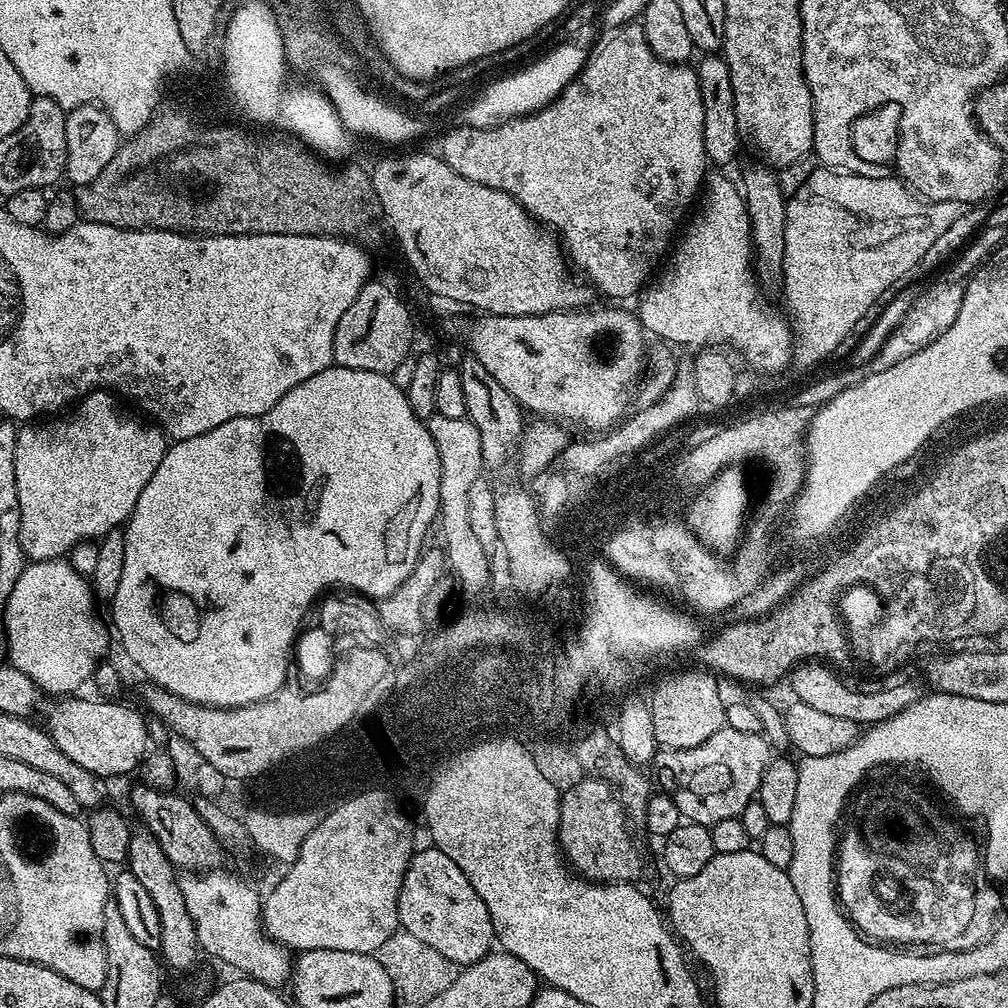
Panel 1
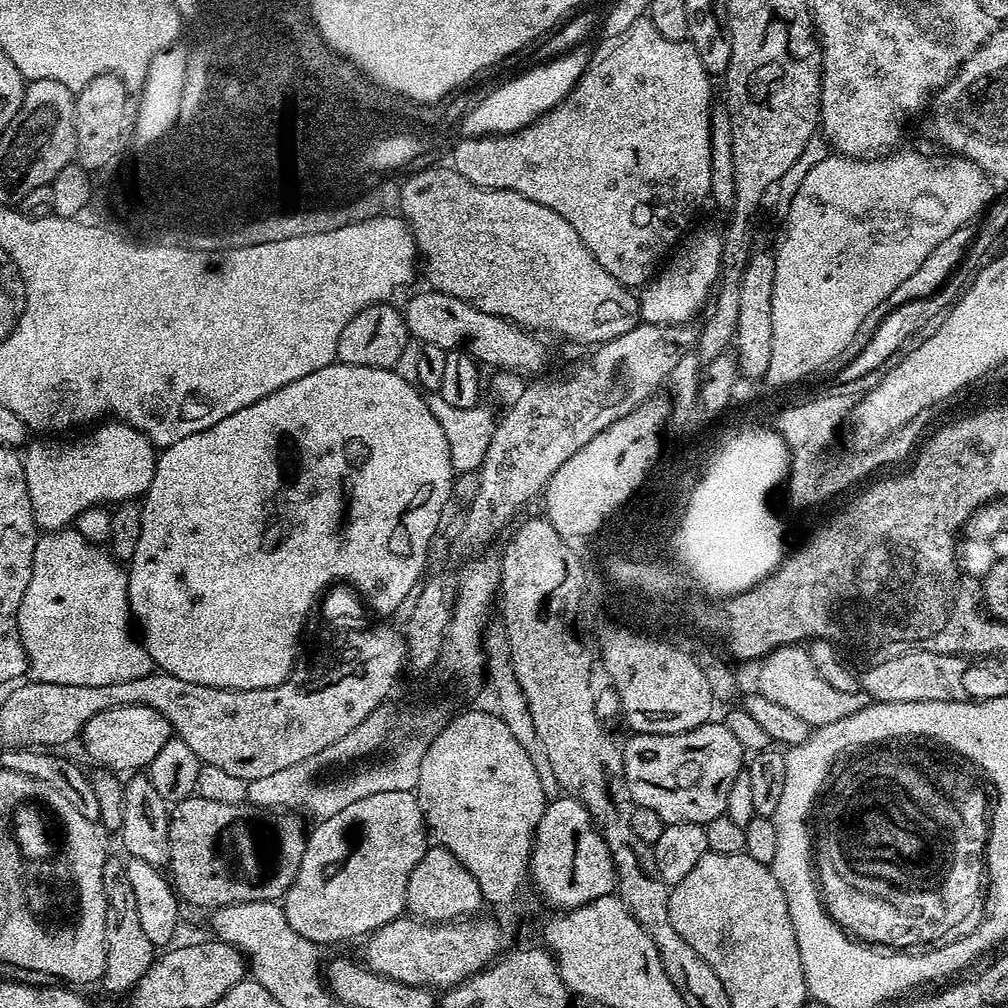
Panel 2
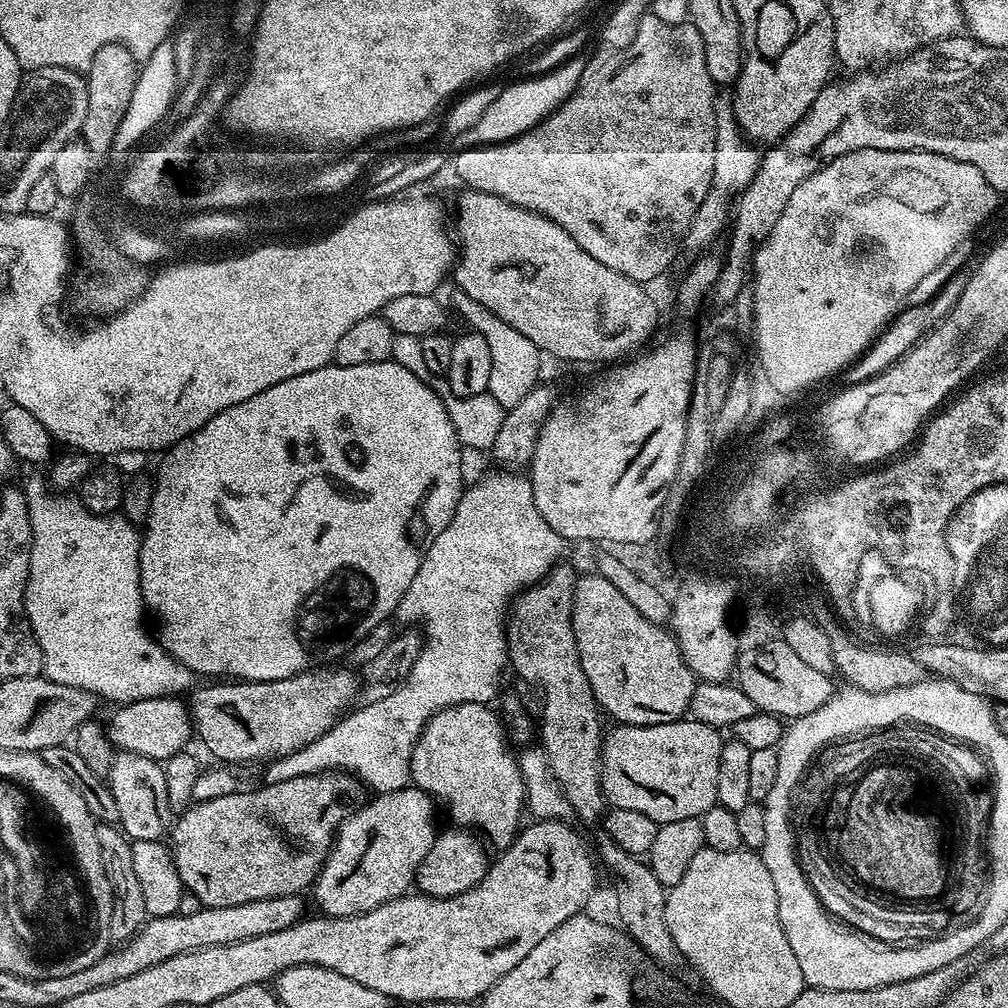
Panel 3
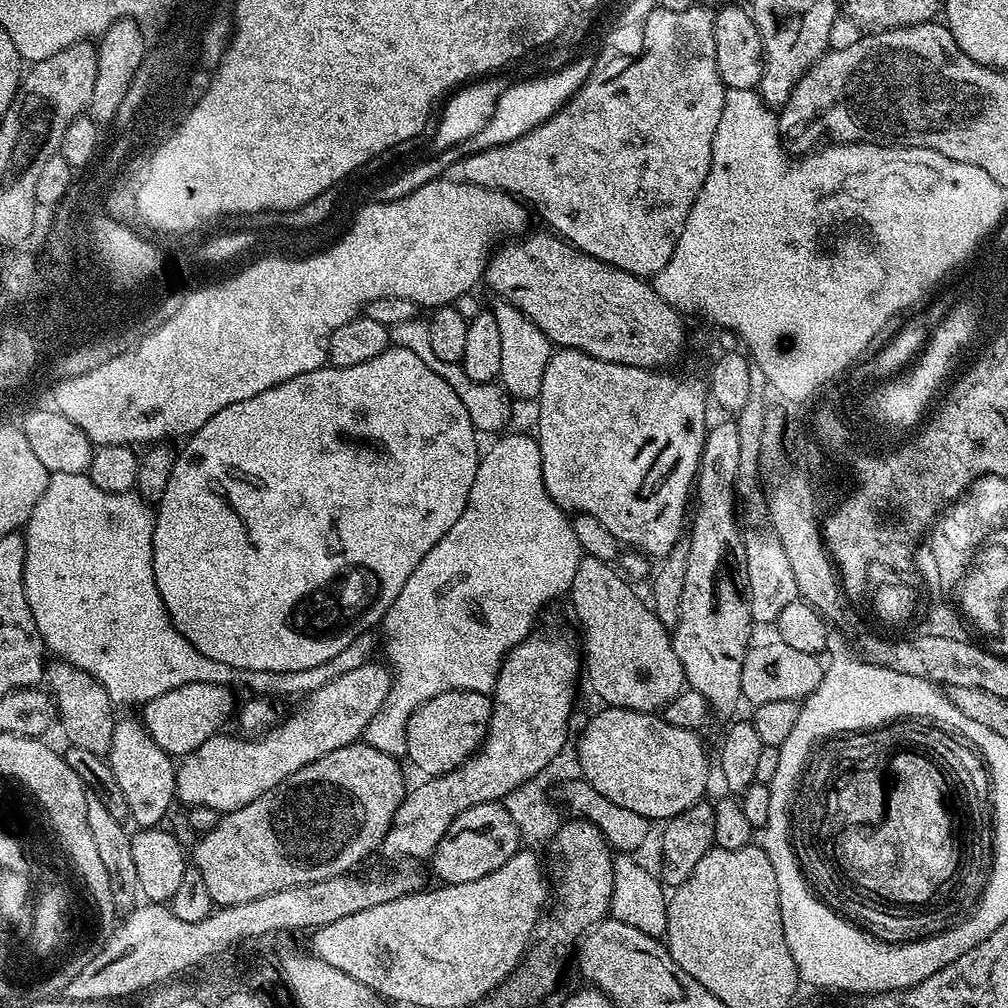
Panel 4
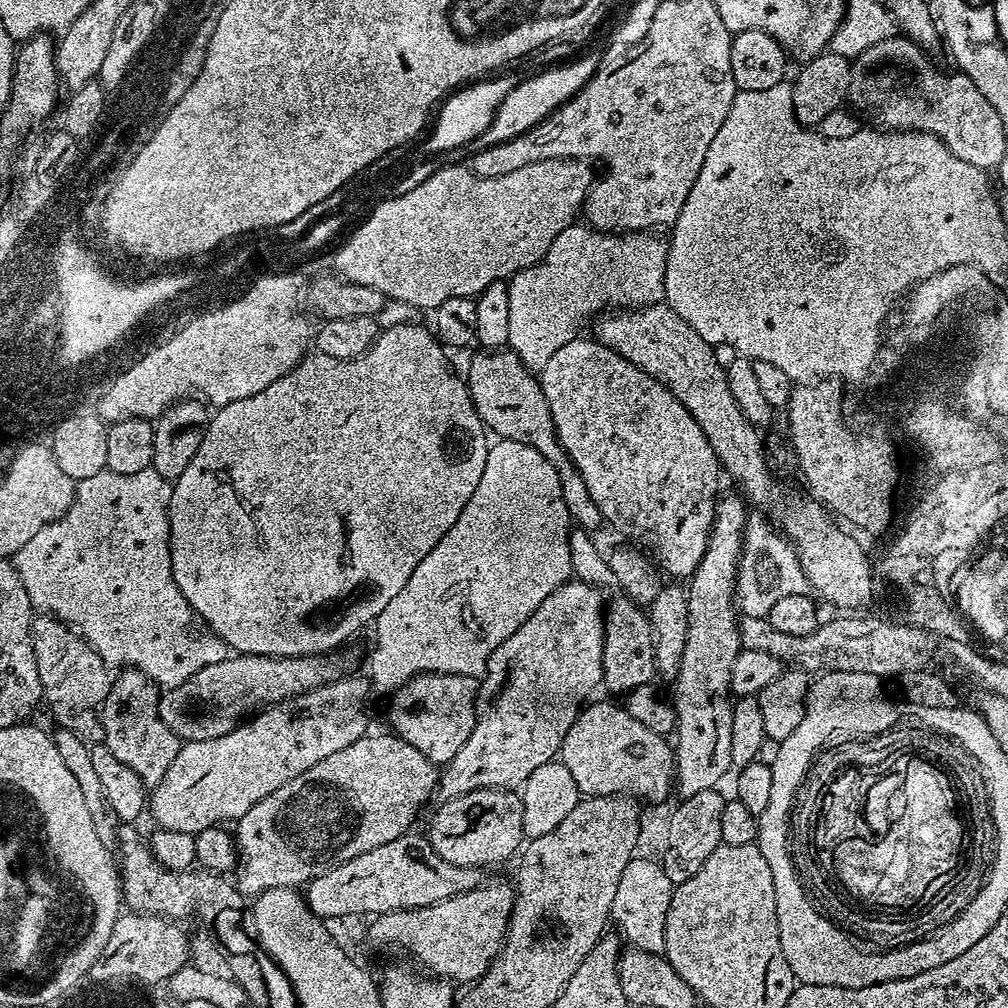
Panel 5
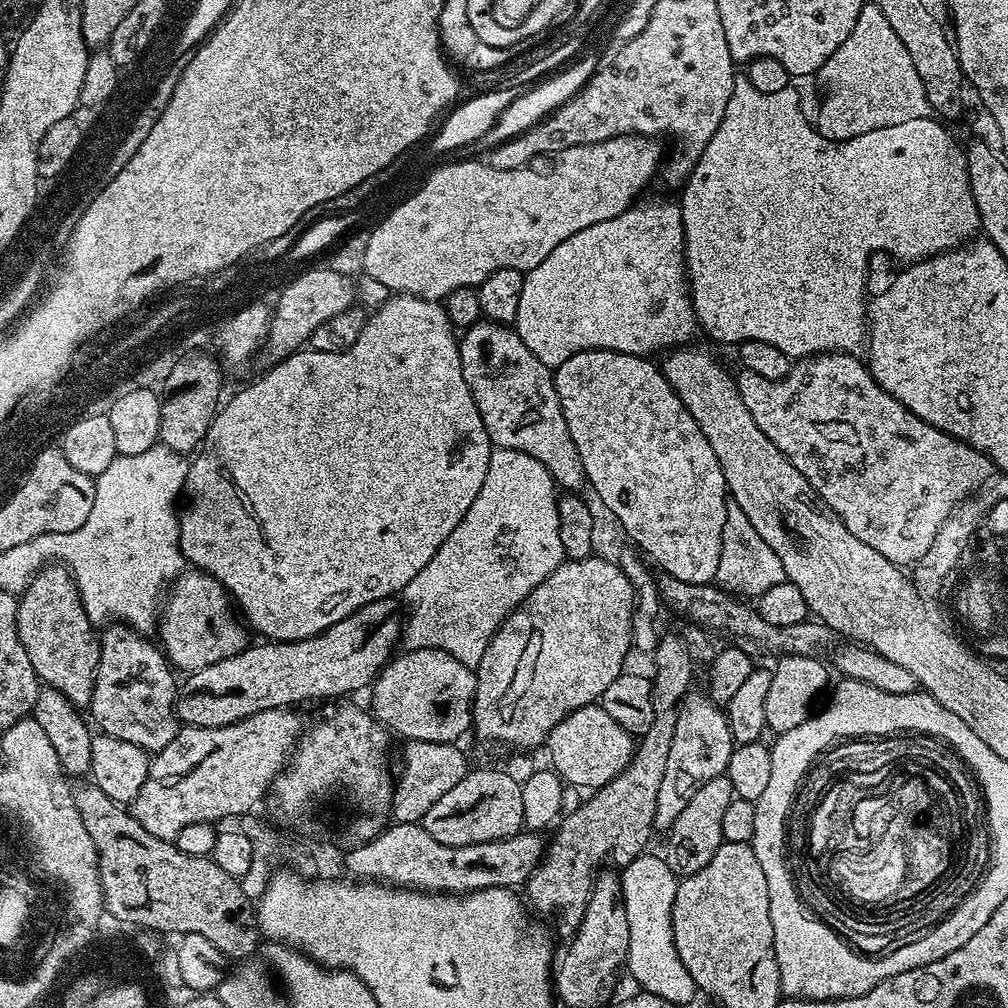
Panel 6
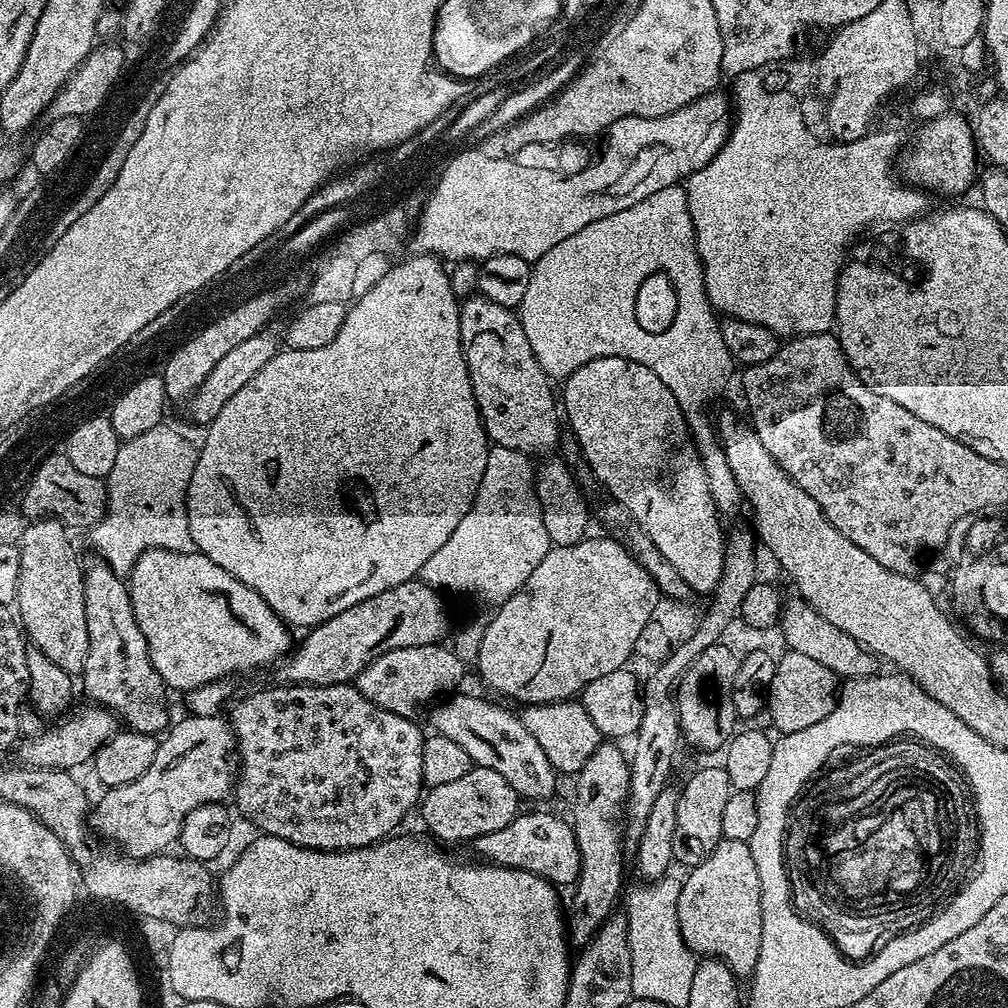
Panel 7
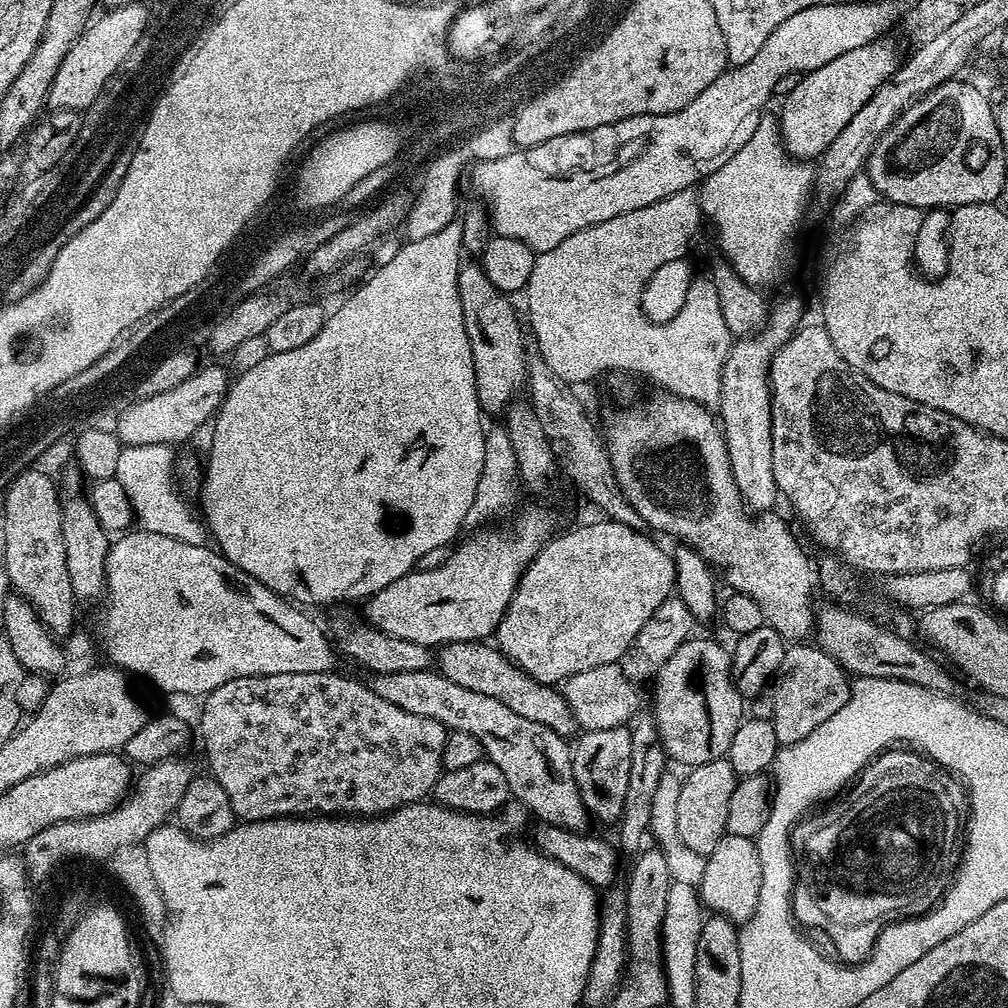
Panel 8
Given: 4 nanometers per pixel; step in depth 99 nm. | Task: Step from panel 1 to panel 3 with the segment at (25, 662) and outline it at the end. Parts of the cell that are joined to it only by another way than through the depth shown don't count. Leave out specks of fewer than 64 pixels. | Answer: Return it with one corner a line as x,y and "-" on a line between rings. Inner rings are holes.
36,480
26,484
30,530
32,531
32,549
30,550
30,574
28,575
26,590
24,591
24,605
26,606
28,621
34,630
34,638
38,638
38,646
42,650
42,658
44,659
43,675
62,686
74,686
78,690
92,692
101,701
113,700
113,705
116,706
133,704
136,700
145,700
146,698
176,696
177,694
184,694
180,693
184,691
187,693
193,687
194,674
189,668
182,666
182,662
178,662
173,658
163,644
160,643
159,639
153,633
152,636
148,633
148,628
144,625
146,605
144,603
144,595
140,589
141,529
123,514
100,515
92,513
75,495
57,494
55,491
45,488

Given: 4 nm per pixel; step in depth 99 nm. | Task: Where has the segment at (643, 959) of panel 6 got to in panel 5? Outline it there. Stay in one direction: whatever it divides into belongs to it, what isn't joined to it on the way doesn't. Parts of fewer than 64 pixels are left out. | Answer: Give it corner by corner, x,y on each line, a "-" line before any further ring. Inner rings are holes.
633,858
622,870
618,891
614,894
612,920
617,924
619,935
631,947
647,952
663,953
666,938
666,910
670,910
670,898
674,885
666,878
666,870
659,859

